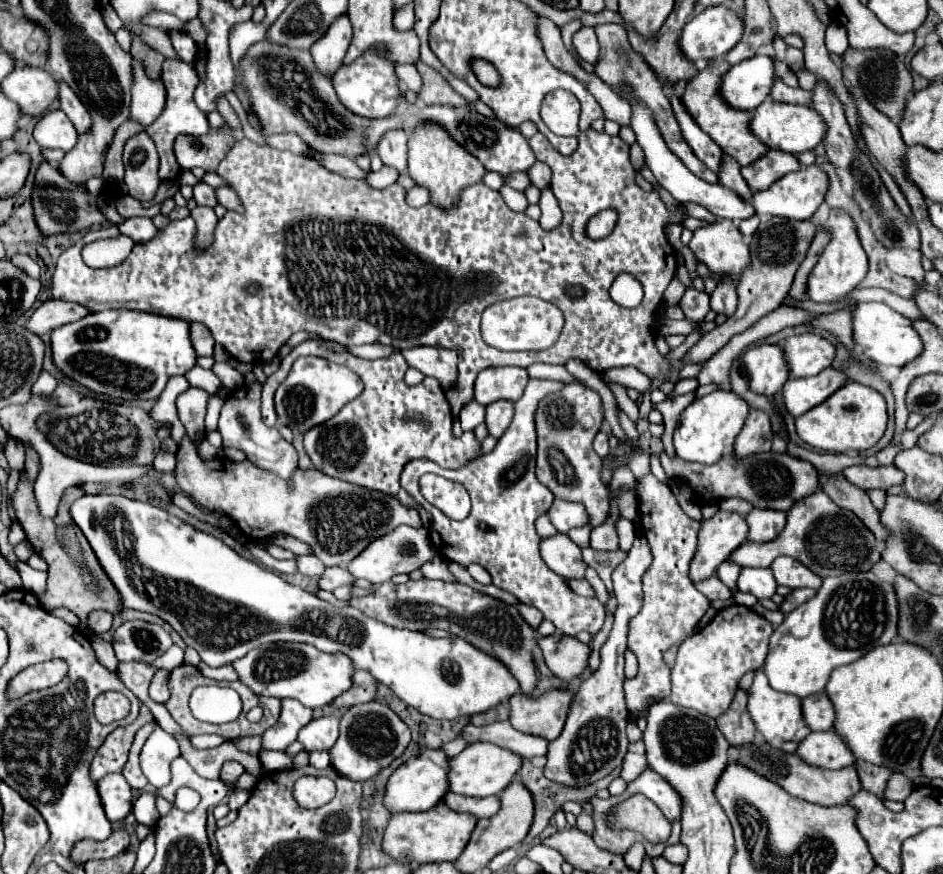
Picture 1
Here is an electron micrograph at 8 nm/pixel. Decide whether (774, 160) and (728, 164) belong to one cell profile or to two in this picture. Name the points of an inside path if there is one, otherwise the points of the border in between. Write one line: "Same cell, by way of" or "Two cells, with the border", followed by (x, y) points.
Two cells, with the border (741, 166), (742, 177), (744, 177), (744, 179), (747, 181), (749, 188), (753, 192)

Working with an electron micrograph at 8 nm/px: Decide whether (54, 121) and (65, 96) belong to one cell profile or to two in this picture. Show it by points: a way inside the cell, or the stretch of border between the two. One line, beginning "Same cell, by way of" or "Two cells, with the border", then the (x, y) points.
Two cells, with the border (57, 106), (64, 113), (66, 113), (68, 119), (70, 119), (70, 121), (74, 123), (74, 127), (76, 128), (76, 131), (79, 134)

